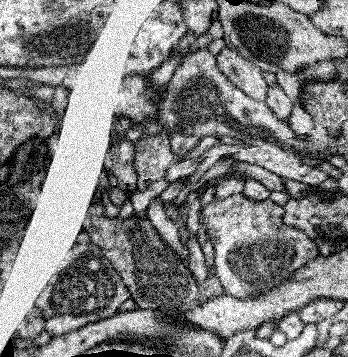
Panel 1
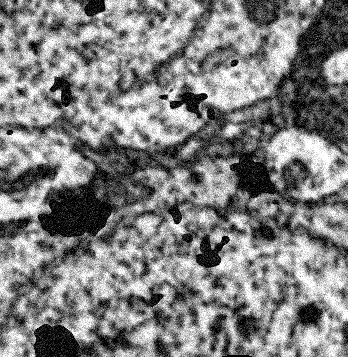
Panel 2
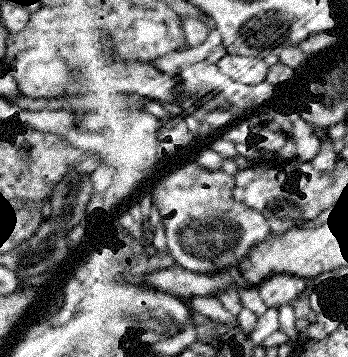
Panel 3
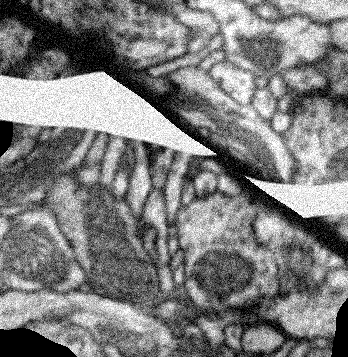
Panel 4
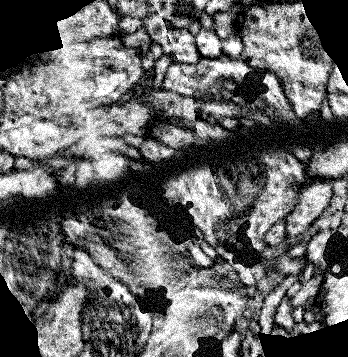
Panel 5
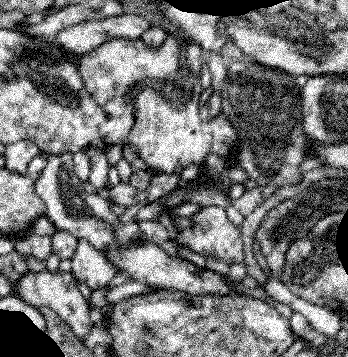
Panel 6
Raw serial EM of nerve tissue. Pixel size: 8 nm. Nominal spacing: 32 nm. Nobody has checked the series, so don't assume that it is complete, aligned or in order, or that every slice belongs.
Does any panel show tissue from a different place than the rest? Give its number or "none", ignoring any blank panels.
2

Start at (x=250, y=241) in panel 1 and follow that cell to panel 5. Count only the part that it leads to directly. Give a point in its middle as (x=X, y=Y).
(x=249, y=188)

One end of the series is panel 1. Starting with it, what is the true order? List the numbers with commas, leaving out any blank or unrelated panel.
1, 3, 4, 5, 6

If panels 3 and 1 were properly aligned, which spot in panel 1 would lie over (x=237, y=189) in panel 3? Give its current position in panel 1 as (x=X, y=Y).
(x=286, y=215)

